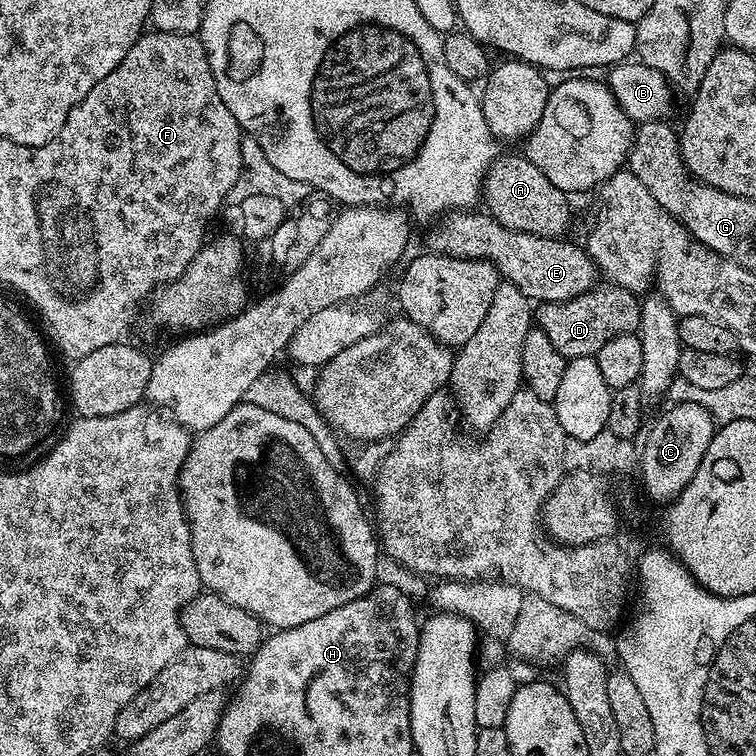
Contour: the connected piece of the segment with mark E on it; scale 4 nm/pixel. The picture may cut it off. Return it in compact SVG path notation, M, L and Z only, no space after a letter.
M453 211L444 228L436 228L429 234L427 247L443 256L490 262L507 283L518 286L533 302L569 300L597 283L597 266L581 245L579 248L565 238L515 232L502 226L493 216L476 211Z

